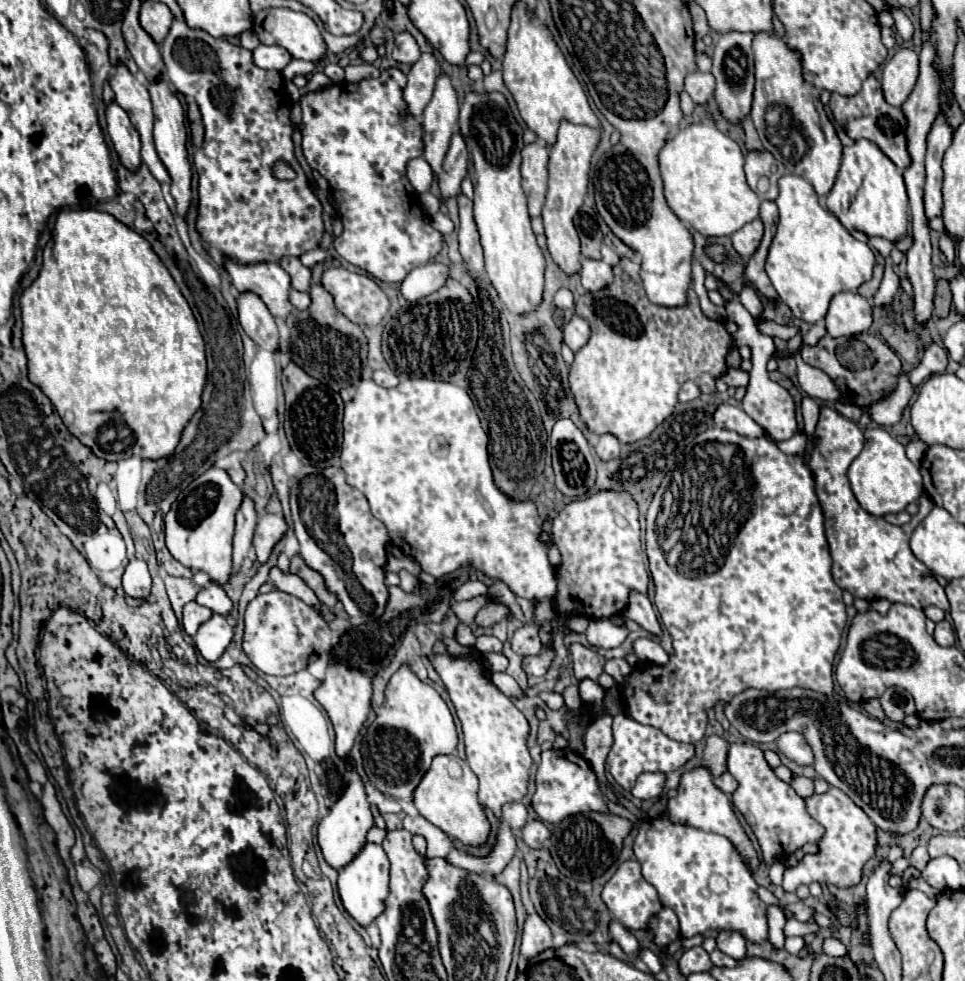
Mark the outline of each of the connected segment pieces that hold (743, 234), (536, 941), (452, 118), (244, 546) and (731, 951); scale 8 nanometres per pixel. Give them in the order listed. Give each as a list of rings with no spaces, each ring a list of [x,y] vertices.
[[[757,218],[749,224],[745,224],[741,230],[737,230],[733,236],[731,236],[731,242],[733,242],[733,248],[743,256],[743,258],[749,258],[759,242],[763,238],[763,222]]]
[[[537,914],[527,916],[525,928],[523,928],[523,940],[521,940],[521,956],[529,962],[531,958],[539,956],[543,950],[551,946],[553,946],[553,940],[551,940],[549,926]]]
[[[439,76],[435,82],[433,98],[423,110],[423,158],[435,174],[441,172],[443,158],[449,150],[453,126],[459,116],[459,100],[449,76]]]
[[[243,496],[243,502],[237,510],[237,520],[235,520],[235,538],[233,538],[233,568],[237,570],[243,558],[247,556],[249,548],[253,546],[253,532],[257,526],[257,512],[255,504],[249,496]]]
[[[719,932],[717,936],[717,948],[721,952],[725,952],[727,956],[739,960],[739,958],[745,958],[747,954],[747,948],[745,948],[745,938],[739,934],[739,932]]]

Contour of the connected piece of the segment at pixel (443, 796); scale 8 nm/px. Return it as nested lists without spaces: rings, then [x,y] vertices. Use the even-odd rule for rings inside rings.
[[[457,754],[433,758],[429,772],[425,772],[413,792],[413,804],[421,816],[441,828],[449,838],[459,838],[463,844],[479,846],[489,836],[489,822],[477,798],[477,776]]]

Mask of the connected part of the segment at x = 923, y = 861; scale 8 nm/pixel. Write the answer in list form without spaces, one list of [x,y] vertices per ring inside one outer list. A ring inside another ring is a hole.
[[[919,846],[919,848],[921,848],[921,850],[917,850],[917,848],[913,850],[909,861],[910,865],[917,868],[917,870],[923,870],[931,858],[925,846]],[[917,852],[919,852],[919,854],[917,854]]]

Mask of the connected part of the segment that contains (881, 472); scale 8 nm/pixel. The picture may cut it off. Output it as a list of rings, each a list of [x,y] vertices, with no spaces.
[[[883,428],[865,430],[865,448],[849,466],[847,476],[851,480],[851,488],[859,504],[873,516],[901,512],[907,508],[907,504],[915,502],[923,492],[923,480],[919,468],[905,456],[905,446]]]

